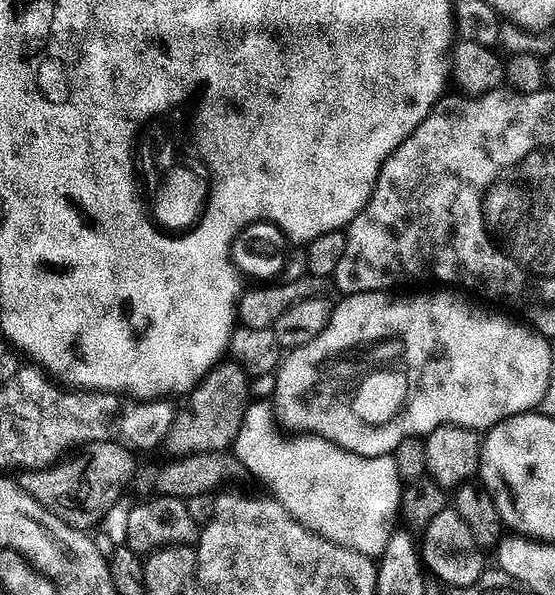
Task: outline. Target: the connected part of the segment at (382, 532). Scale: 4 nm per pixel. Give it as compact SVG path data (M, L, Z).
M249 402L242 417L242 429L238 429L238 437L232 442L231 454L236 456L249 476L261 479L272 490L269 491L271 498L281 503L301 526L363 555L379 557L386 549L386 541L390 541L390 537L398 530L402 482L393 456L362 457L311 433L283 435L276 428L276 421L278 415L271 402Z

